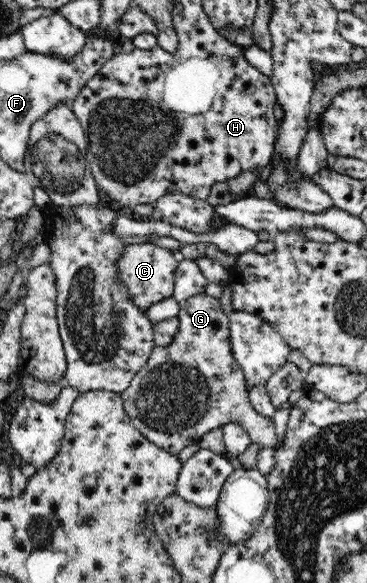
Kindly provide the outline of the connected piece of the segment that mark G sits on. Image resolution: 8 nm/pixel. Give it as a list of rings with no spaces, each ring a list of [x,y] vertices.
[[[206,294],[190,297],[180,303],[178,318],[179,331],[175,341],[165,347],[156,347],[146,365],[135,373],[129,388],[121,393],[124,408],[133,426],[155,446],[177,455],[185,446],[197,444],[206,432],[222,428],[229,421],[241,421],[252,442],[273,450],[276,446],[273,420],[265,419],[249,405],[243,371],[231,351],[229,316],[223,313],[219,300]]]

